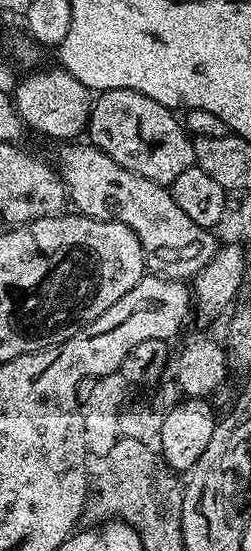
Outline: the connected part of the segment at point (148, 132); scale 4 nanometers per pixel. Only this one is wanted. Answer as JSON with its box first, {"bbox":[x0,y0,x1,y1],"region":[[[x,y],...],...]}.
{"bbox":[89,90,194,184],"region":[[[103,90],[93,99],[90,108],[89,141],[133,174],[169,184],[180,172],[194,165],[191,135],[179,115],[177,118],[174,114],[177,113],[171,107],[135,90]]]}

